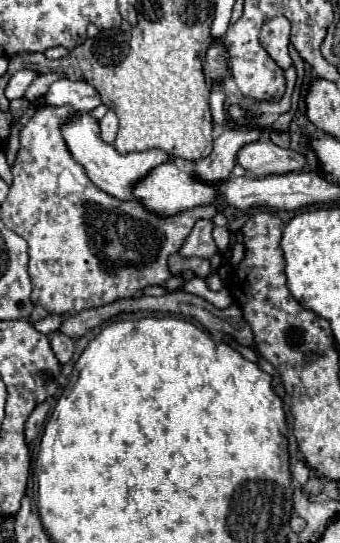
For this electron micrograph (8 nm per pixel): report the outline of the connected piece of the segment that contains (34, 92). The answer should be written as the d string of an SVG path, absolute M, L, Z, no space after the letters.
M45 73L45 75L37 75L37 79L29 85L29 89L25 91L25 97L33 103L33 101L37 101L39 97L43 97L45 93L47 93L47 89L49 89L49 85L53 83L53 81L57 81L59 79L59 75L57 73Z

